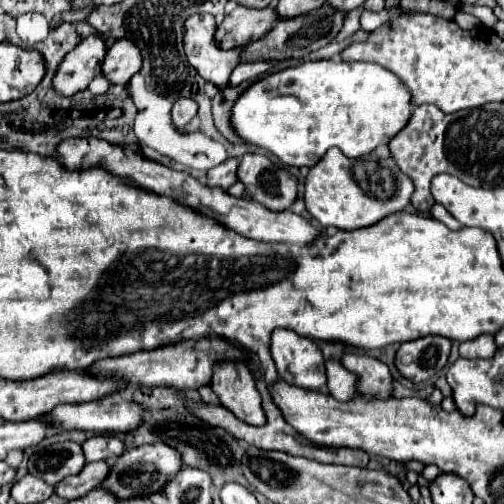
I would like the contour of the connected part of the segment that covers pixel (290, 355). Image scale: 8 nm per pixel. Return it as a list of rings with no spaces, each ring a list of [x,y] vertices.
[[[286,329],[274,331],[270,353],[282,381],[304,389],[322,389],[326,385],[324,357],[310,337]]]

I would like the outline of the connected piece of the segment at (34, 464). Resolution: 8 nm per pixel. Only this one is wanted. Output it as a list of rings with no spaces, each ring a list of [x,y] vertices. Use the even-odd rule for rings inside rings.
[[[74,441],[64,443],[52,443],[28,459],[28,473],[34,477],[40,477],[48,485],[56,487],[64,477],[76,475],[86,465],[82,447]]]

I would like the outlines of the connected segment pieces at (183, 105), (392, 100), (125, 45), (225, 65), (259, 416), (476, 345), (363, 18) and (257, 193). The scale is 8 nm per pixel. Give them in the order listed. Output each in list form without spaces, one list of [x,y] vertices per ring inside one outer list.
[[[186,97],[178,99],[178,101],[174,103],[174,107],[172,107],[172,113],[170,113],[174,127],[176,127],[176,129],[188,127],[190,121],[194,119],[194,115],[196,115],[196,109],[198,109],[198,105],[196,105],[192,99],[186,99]]]
[[[306,61],[304,65],[296,65],[296,67],[288,67],[276,73],[270,73],[258,81],[254,81],[250,87],[246,87],[240,97],[234,101],[232,109],[230,109],[230,127],[234,129],[234,133],[248,145],[256,145],[262,149],[268,149],[270,153],[274,153],[284,165],[294,165],[294,167],[312,167],[316,161],[322,159],[322,155],[330,149],[330,147],[338,147],[340,151],[344,151],[346,157],[362,157],[368,155],[370,151],[374,151],[378,145],[388,143],[410,119],[412,113],[412,105],[410,105],[410,91],[406,91],[406,87],[400,83],[398,77],[394,77],[394,73],[386,71],[380,65],[374,63],[366,63],[366,65],[336,65],[334,61]]]
[[[118,39],[102,61],[102,75],[110,81],[110,85],[126,85],[134,73],[142,67],[142,57],[138,47],[134,47],[128,39]]]
[[[194,13],[184,25],[184,51],[188,63],[218,87],[226,87],[232,69],[238,65],[240,49],[222,51],[214,45],[216,21],[210,13]]]
[[[216,363],[212,373],[212,389],[220,397],[220,403],[226,409],[234,411],[234,415],[238,415],[238,419],[242,419],[244,423],[266,423],[260,393],[256,389],[254,377],[244,363]]]
[[[480,335],[478,339],[460,343],[460,357],[466,359],[490,359],[496,353],[496,343],[492,335]]]
[[[396,9],[396,11],[380,11],[380,13],[364,11],[364,13],[360,15],[360,25],[362,25],[366,31],[374,31],[374,29],[378,29],[380,25],[388,23],[388,21],[390,21],[392,17],[396,17],[396,15],[402,15],[402,11],[400,11],[400,9]]]
[[[252,153],[244,155],[240,159],[240,167],[238,167],[238,181],[244,183],[246,195],[250,199],[258,201],[260,205],[264,205],[270,211],[286,211],[296,201],[296,193],[298,193],[296,177],[264,155],[252,155]]]

